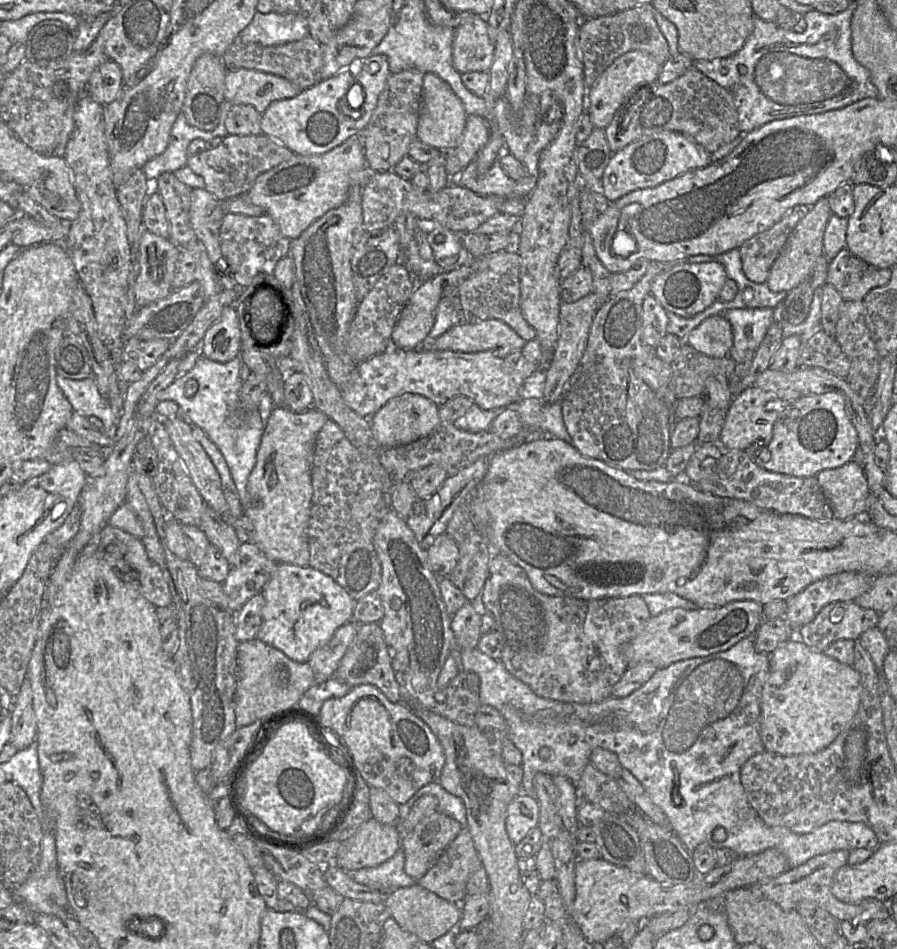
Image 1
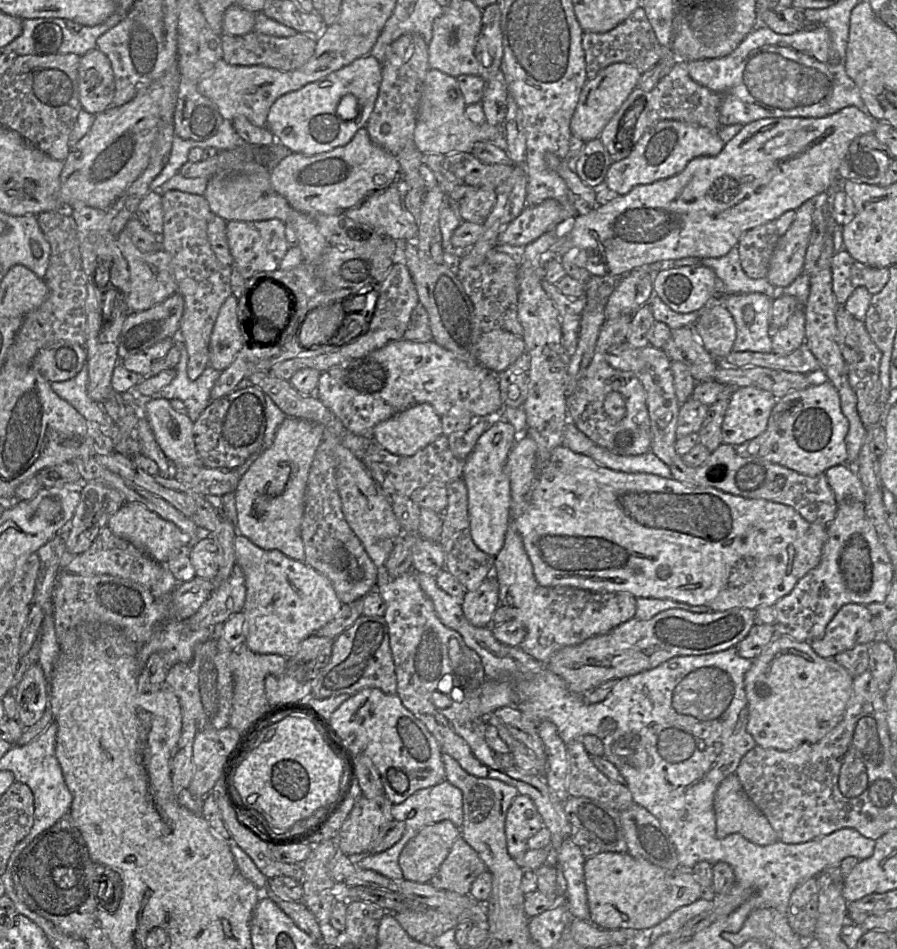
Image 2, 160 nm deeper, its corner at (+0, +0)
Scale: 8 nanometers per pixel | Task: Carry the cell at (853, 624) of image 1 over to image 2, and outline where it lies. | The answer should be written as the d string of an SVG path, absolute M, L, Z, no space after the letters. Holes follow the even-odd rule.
M861 604L844 605L828 623L821 639L810 642L814 652L831 659L837 654L878 639L867 607Z

